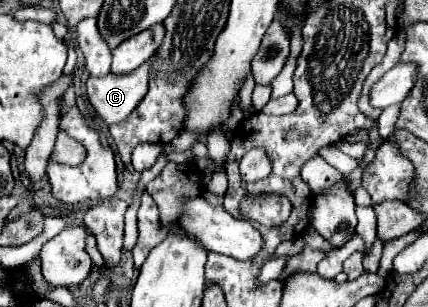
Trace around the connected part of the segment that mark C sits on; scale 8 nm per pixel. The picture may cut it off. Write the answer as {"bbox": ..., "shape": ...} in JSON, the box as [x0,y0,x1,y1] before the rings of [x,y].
{"bbox":[86,59,152,125],"shape":[[[148,59],[128,75],[116,77],[114,73],[108,73],[108,77],[90,77],[86,81],[88,101],[106,125],[124,121],[136,109],[144,93],[148,93],[150,69],[152,65]]]}

